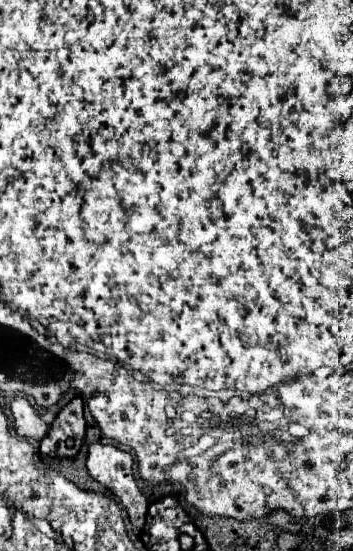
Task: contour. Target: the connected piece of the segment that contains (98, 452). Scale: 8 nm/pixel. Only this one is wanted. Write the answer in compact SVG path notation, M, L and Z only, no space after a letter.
M95 442L89 446L89 458L87 458L87 470L91 474L91 478L95 478L97 482L101 482L105 488L111 490L111 494L115 498L119 498L119 502L125 506L129 520L133 524L133 528L137 532L143 530L145 526L145 516L147 516L147 498L143 496L143 492L137 488L137 482L133 478L133 458L129 452L123 452L115 446L103 446L101 442Z

